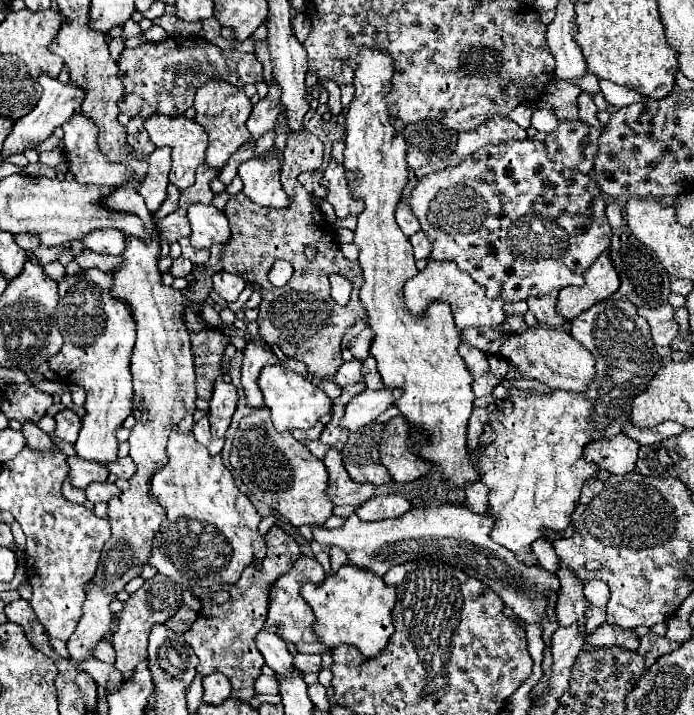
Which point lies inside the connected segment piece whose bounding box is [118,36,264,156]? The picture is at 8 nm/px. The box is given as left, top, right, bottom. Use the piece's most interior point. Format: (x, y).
(161, 78)

